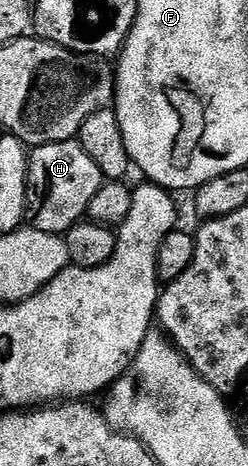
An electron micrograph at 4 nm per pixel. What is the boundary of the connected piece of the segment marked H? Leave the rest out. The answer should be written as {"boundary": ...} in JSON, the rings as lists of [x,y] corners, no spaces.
{"boundary":[[[77,141],[45,143],[43,147],[33,148],[28,158],[26,219],[29,226],[44,233],[65,236],[87,218],[88,205],[92,205],[92,197],[96,197],[104,182],[100,168]]]}

